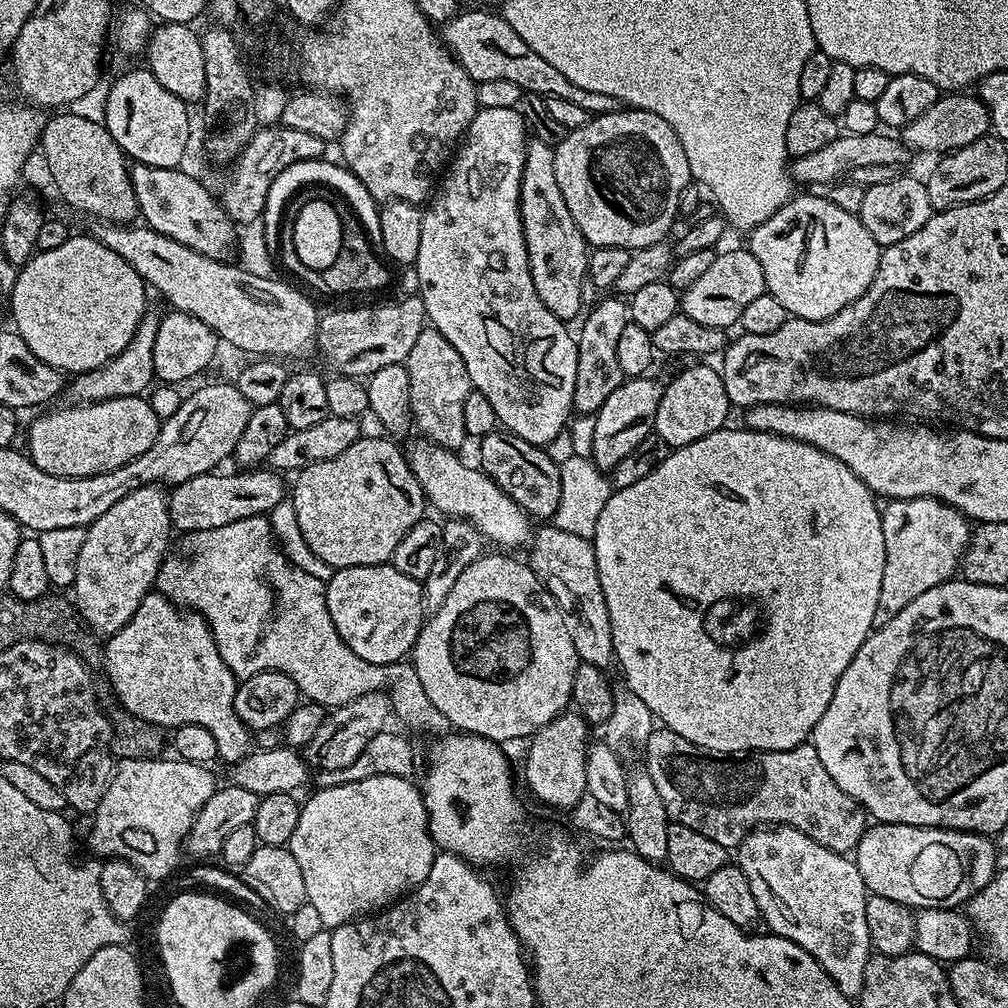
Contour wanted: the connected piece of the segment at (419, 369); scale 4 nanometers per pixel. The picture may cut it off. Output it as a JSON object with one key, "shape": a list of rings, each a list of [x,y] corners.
{"shape":[[[426,326],[422,334],[418,334],[414,350],[410,350],[406,367],[410,374],[410,410],[415,431],[438,446],[460,450],[468,436],[466,422],[462,422],[462,406],[466,394],[474,391],[462,354],[458,354],[436,328]]]}

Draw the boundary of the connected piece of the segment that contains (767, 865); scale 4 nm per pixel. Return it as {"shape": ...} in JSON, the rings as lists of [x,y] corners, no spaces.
{"shape":[[[778,824],[754,829],[735,849],[734,860],[742,874],[746,874],[746,882],[750,882],[750,891],[754,894],[754,902],[758,902],[763,923],[769,924],[775,935],[802,946],[802,950],[826,970],[842,994],[859,997],[866,962],[874,949],[870,929],[866,927],[866,902],[870,893],[862,882],[862,874],[858,874],[855,859],[822,846],[822,842],[814,842],[810,834],[802,834],[802,830],[794,830],[789,824]]]}

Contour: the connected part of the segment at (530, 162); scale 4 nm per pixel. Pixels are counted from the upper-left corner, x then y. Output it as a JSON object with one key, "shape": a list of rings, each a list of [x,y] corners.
{"shape":[[[529,139],[520,183],[520,217],[534,290],[538,290],[538,298],[542,298],[546,310],[554,313],[559,320],[572,322],[576,315],[581,315],[580,303],[584,300],[586,289],[590,245],[578,230],[574,218],[570,218],[566,198],[562,198],[562,190],[558,190],[558,178],[554,174],[555,157],[553,145]]]}

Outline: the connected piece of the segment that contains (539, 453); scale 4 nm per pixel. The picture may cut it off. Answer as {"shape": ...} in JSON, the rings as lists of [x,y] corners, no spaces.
{"shape":[[[497,430],[481,437],[479,444],[480,470],[485,472],[508,497],[518,503],[519,508],[529,517],[536,520],[553,519],[555,511],[558,510],[562,484],[559,482],[560,465],[550,459],[547,451],[504,430]]]}

